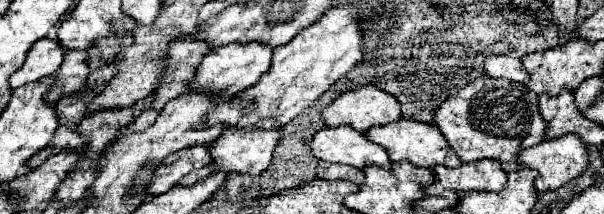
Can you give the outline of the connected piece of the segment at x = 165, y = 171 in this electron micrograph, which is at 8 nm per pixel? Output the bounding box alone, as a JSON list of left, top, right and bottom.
[146,145,210,195]

